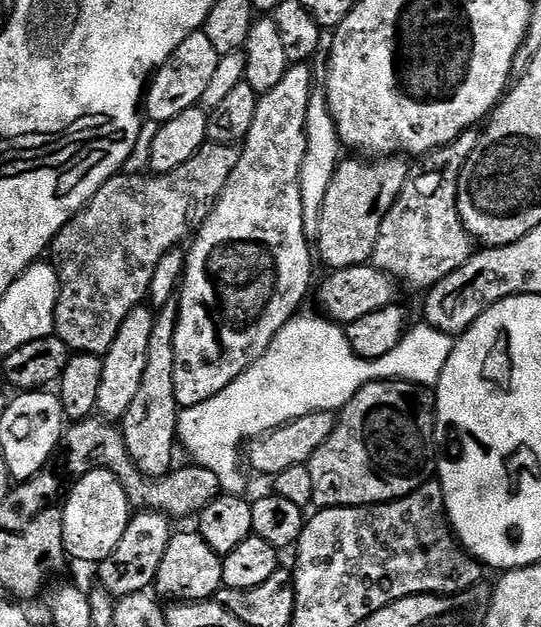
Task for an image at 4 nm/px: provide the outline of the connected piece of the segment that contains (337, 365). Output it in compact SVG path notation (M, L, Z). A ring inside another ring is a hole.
M318 313L302 314L287 322L281 328L281 332L277 332L277 336L271 341L266 352L246 372L237 376L237 380L233 380L221 392L217 392L217 396L213 396L208 402L180 409L178 441L182 449L184 446L195 457L192 458L194 465L209 468L209 472L217 476L220 491L237 495L244 493L243 489L246 488L247 482L239 471L239 462L241 466L241 451L251 439L262 438L270 430L284 426L286 422L292 422L301 416L309 416L313 412L322 410L338 412L367 382L398 380L434 388L439 384L441 372L456 343L452 335L441 332L437 328L426 324L412 325L404 334L401 344L393 348L393 352L370 362L353 353L351 345L347 343L347 335L342 325Z

